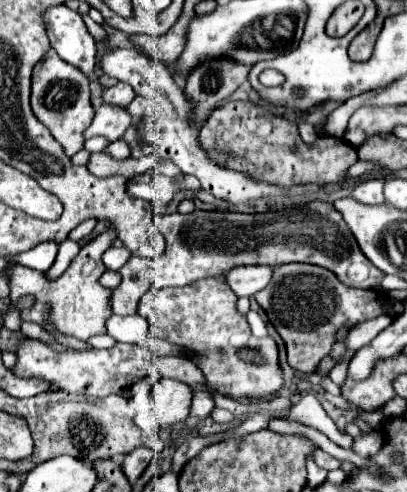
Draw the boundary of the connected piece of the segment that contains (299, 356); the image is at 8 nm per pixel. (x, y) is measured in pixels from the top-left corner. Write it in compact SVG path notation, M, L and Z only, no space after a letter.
M306 263L274 267L272 281L254 297L284 339L290 367L302 373L314 373L318 369L320 361L330 355L340 329L384 315L388 307L388 299L382 291L344 287L332 271Z

